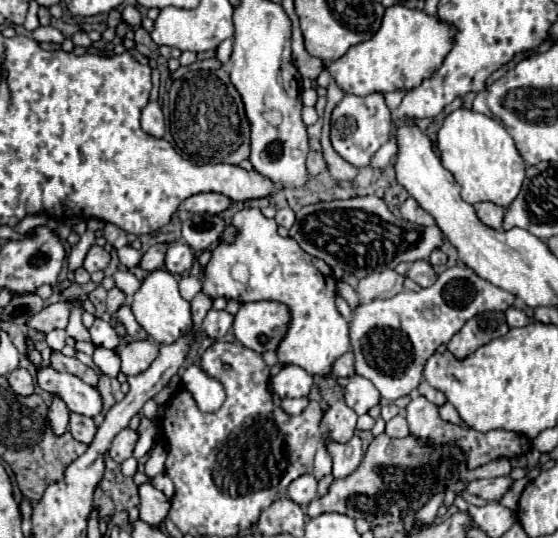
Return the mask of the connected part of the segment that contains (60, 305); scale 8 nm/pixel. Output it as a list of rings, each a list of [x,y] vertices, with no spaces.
[[[56,302],[56,304],[46,306],[44,310],[40,310],[38,314],[34,314],[28,320],[28,328],[36,330],[36,332],[42,332],[42,334],[52,332],[54,328],[66,328],[68,314],[70,314],[70,308],[74,304],[76,302]]]

